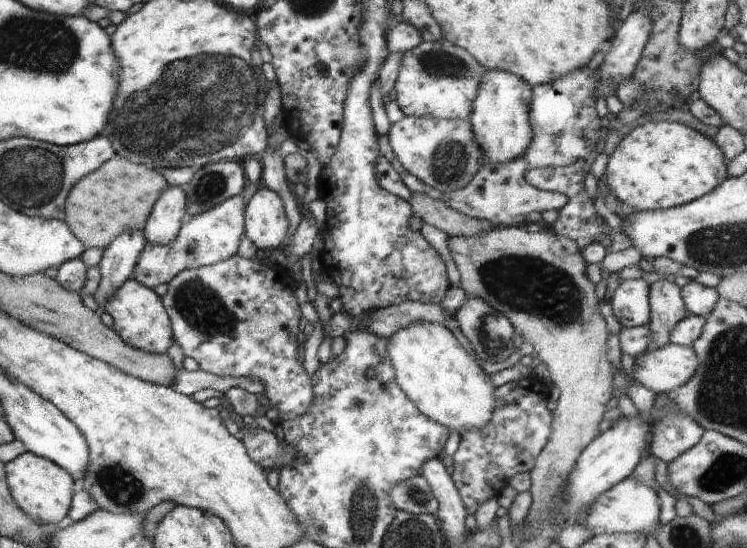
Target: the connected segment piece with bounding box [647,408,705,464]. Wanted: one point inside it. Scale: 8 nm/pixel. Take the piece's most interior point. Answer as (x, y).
(672, 436)

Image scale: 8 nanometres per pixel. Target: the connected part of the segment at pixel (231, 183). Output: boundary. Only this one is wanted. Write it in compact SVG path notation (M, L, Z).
M234 160L218 161L194 172L188 184L182 184L186 194L187 217L204 214L221 202L239 195L248 185L242 166Z

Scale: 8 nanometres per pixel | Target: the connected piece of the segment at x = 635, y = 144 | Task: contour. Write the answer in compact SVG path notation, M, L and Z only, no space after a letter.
M645 122L630 131L609 156L606 167L608 190L620 202L645 210L664 210L682 206L712 192L721 182L728 178L729 161L722 149L710 138L678 122Z

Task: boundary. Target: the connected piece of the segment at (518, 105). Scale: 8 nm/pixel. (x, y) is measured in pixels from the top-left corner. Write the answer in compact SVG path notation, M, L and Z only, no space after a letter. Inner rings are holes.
M488 70L484 72L482 82L477 84L477 92L474 110L469 119L473 126L474 138L486 154L487 162L502 166L520 158L534 138L529 116L532 102L531 86L510 72Z

